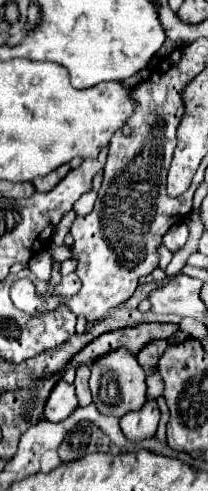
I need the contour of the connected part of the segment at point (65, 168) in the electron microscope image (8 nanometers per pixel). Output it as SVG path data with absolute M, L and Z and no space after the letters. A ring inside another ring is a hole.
M63 164L63 166L57 168L55 172L51 172L51 174L47 174L47 176L41 176L41 178L33 180L33 186L37 188L37 192L49 192L49 190L53 190L53 188L67 176L69 170L71 170L69 164Z

